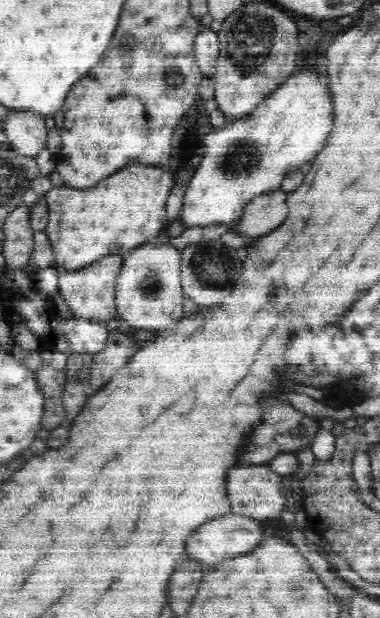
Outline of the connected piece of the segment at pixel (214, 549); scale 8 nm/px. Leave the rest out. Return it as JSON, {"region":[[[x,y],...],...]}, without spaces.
{"region":[[[230,513],[213,521],[204,523],[188,540],[185,541],[185,559],[201,563],[204,567],[214,567],[224,559],[238,557],[252,551],[264,539],[262,522],[246,517],[244,514]]]}

